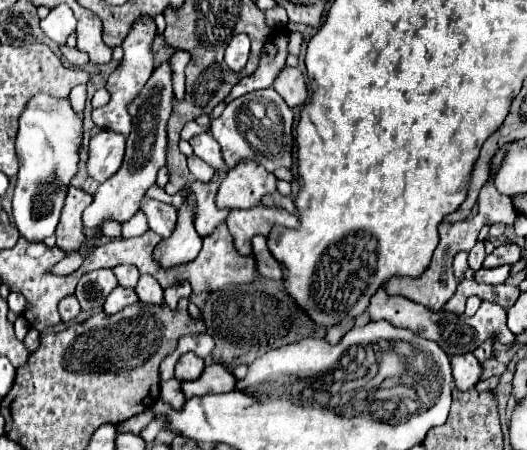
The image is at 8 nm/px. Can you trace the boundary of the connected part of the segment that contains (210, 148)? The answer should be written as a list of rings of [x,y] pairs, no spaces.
[[[203,132],[203,134],[197,134],[189,140],[189,144],[193,146],[193,154],[199,156],[201,160],[205,160],[211,168],[219,170],[221,174],[227,172],[227,168],[223,166],[223,160],[221,160],[221,150],[219,150],[219,144],[215,142],[215,138],[209,134],[209,132]]]

